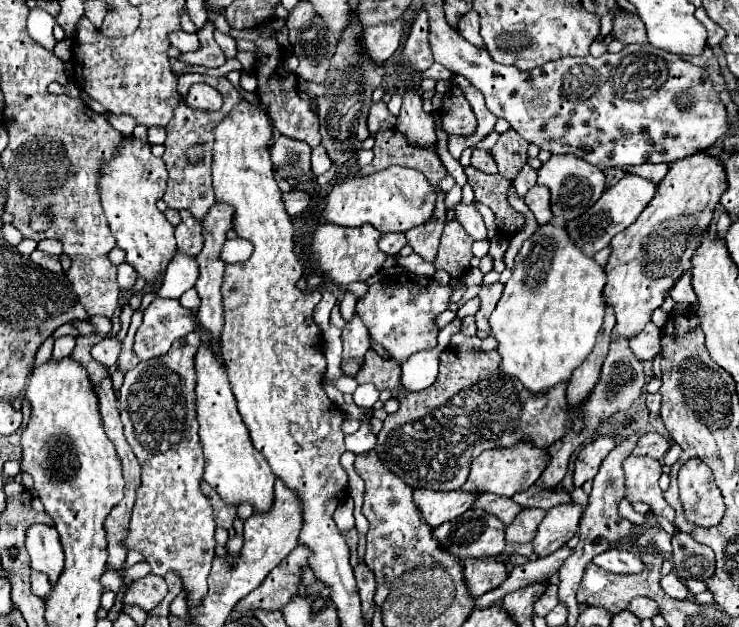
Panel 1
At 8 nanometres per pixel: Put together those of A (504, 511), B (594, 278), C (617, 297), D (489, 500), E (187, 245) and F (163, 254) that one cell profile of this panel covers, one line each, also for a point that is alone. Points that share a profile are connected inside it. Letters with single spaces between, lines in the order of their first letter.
A D
B
C
E
F

